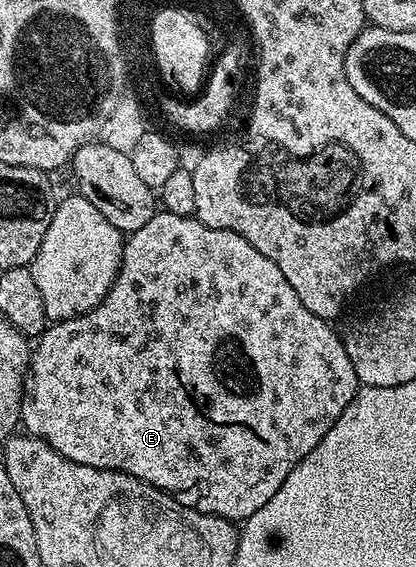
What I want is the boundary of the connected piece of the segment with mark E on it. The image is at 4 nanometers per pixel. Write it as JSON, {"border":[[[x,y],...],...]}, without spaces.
{"border":[[[159,210],[148,221],[148,225],[140,225],[140,229],[129,232],[128,238],[122,245],[122,264],[118,270],[118,276],[108,289],[104,301],[100,301],[100,305],[96,305],[96,309],[92,309],[80,317],[72,317],[59,323],[51,322],[46,330],[37,336],[30,353],[30,365],[26,369],[26,376],[22,382],[22,417],[20,423],[25,434],[35,435],[36,438],[52,445],[52,449],[56,449],[56,453],[76,461],[80,465],[92,465],[96,469],[112,469],[120,473],[128,473],[156,489],[167,491],[169,495],[179,499],[185,507],[196,509],[202,515],[219,515],[221,519],[244,521],[248,517],[252,517],[252,513],[256,513],[256,509],[264,509],[264,505],[268,505],[268,501],[272,501],[276,489],[280,489],[280,485],[284,485],[284,477],[288,477],[288,473],[292,473],[292,469],[296,469],[299,461],[308,457],[308,453],[312,453],[312,449],[316,449],[316,445],[320,445],[324,433],[328,433],[328,429],[332,429],[332,425],[338,420],[340,413],[352,401],[354,394],[360,390],[356,369],[352,369],[352,361],[346,352],[343,336],[341,334],[338,336],[330,327],[333,326],[327,320],[316,317],[316,313],[310,312],[309,309],[304,309],[304,301],[300,301],[300,297],[296,297],[296,289],[292,289],[292,285],[288,285],[288,281],[284,281],[284,273],[280,273],[280,269],[276,269],[276,261],[268,261],[268,257],[264,257],[264,253],[260,253],[260,249],[253,247],[247,239],[242,238],[234,231],[212,229],[201,223],[196,217]]]}

